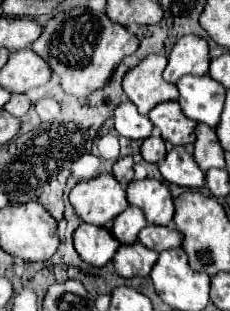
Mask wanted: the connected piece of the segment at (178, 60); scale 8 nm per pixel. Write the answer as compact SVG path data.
M183 36L169 54L163 78L175 84L185 74L205 74L209 70L209 46L199 36Z

